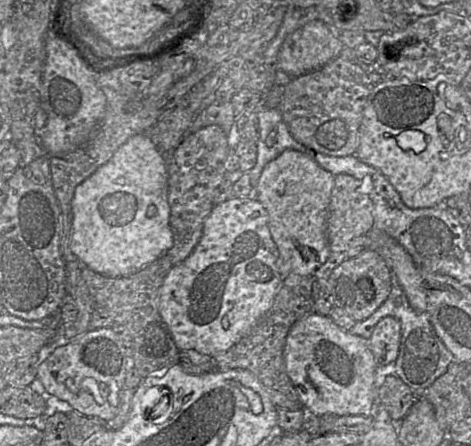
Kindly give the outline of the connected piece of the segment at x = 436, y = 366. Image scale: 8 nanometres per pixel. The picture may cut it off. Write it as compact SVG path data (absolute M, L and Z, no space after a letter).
M392 273L391 290L387 299L368 318L355 322L349 332L368 340L371 337L374 326L385 316L392 316L399 320L401 324L401 340L399 353L395 361L394 374L409 385L416 395L421 395L425 389L430 387L437 378L447 371L455 358L437 336L427 316L420 314L410 306L403 289Z

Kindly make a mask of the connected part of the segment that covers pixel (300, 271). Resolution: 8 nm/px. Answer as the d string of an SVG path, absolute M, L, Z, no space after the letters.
M287 149L263 168L255 195L267 211L269 231L279 251L278 270L283 277L313 277L315 270L329 257L327 216L333 186L334 176L321 168L312 156L301 151Z

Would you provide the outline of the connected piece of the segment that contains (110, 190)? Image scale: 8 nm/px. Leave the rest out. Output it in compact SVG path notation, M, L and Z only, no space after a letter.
M144 132L129 138L107 163L77 185L71 201L69 249L81 265L120 278L165 256L173 246L167 181L166 158L149 132Z

